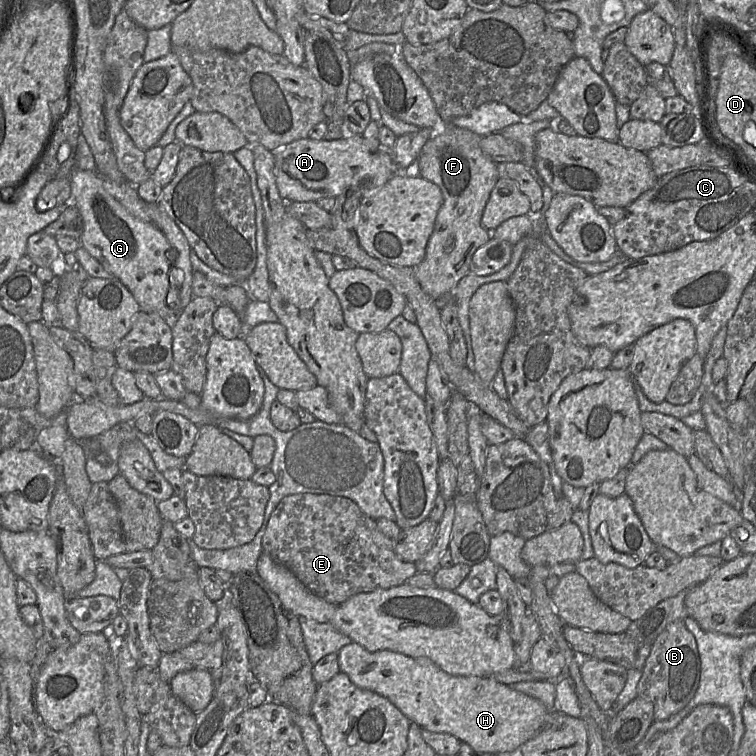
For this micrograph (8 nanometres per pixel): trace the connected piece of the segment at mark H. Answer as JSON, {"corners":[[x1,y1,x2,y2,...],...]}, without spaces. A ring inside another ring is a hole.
{"corners":[[352,641,337,652,337,661,340,671,345,673,354,685,385,697,410,722,430,732,453,735,481,753,497,755,515,750,537,734,549,713,538,700,496,681,492,676,454,676,424,657,412,658,389,650,369,652]]}

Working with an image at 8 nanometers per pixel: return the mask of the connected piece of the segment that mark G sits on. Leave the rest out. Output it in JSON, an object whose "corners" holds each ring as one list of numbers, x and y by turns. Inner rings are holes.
{"corners":[[75,169,71,174,71,203,79,209,84,223,82,246,132,293,140,311,158,314,172,322,178,314,166,302,170,288,170,245,153,223,142,221,128,212,104,187,97,171]]}

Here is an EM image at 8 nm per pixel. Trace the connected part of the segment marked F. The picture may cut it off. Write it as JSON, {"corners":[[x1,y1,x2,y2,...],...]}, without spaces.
{"corners":[[441,124,432,131,411,170,439,186,444,198,425,257,413,267,422,289,434,300,451,293,459,280,470,273,473,254,491,238,491,232,482,226,481,219,499,174,498,164,481,150,481,138,452,124,445,124,442,129]]}

